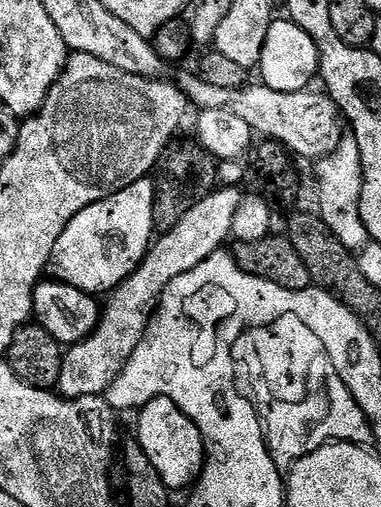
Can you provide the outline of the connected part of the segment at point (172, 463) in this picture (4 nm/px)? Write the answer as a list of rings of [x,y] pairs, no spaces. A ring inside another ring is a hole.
[[[168,396],[151,397],[139,412],[134,439],[150,458],[154,470],[158,470],[164,485],[169,490],[191,489],[204,467],[204,439],[196,423]]]

